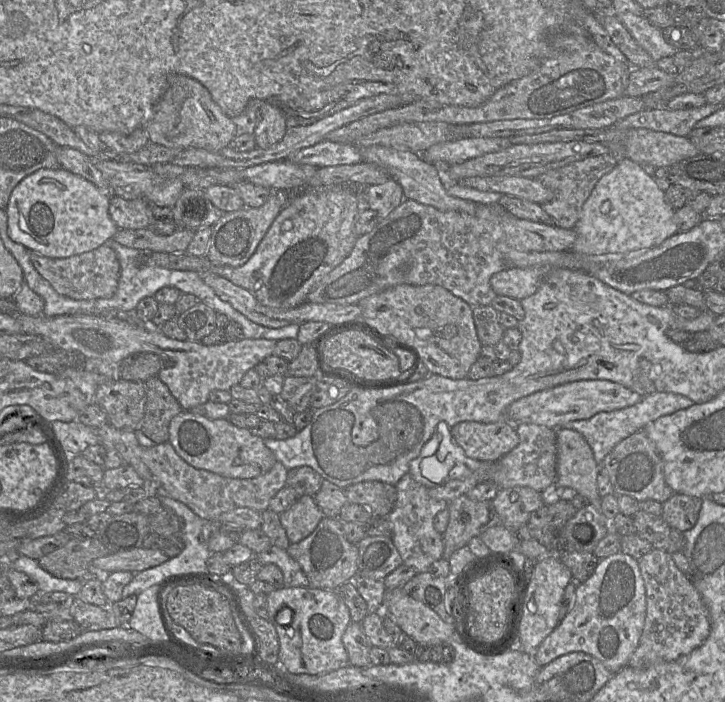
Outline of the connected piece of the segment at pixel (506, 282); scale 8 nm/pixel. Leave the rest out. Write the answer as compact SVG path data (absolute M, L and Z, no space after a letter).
M505 267L492 275L490 285L496 296L522 300L534 294L549 269Z

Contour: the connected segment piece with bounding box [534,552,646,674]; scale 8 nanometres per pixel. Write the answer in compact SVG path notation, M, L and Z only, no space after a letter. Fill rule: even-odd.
M619 552L599 560L594 573L576 588L572 609L556 628L539 645L534 658L540 667L554 659L571 653L584 652L598 660L613 674L627 666L632 653L638 647L646 617L646 593L638 560Z

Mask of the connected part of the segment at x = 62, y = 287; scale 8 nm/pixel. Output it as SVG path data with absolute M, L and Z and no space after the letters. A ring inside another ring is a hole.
M110 243L68 258L50 258L29 250L30 259L36 270L50 282L61 295L75 300L91 300L112 297L119 284L121 266Z

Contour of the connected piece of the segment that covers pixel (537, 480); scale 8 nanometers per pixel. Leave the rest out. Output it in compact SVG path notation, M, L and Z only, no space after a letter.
M521 423L515 425L515 427L519 436L519 443L499 460L491 461L491 464L498 465L498 469L492 476L491 482L498 489L521 486L529 487L542 493L548 486L556 482L557 429L528 423Z

